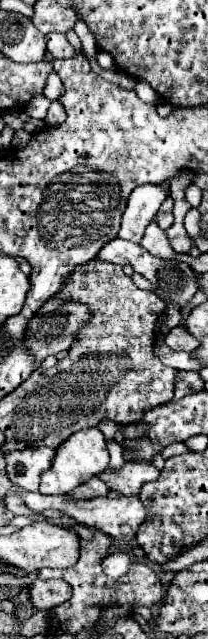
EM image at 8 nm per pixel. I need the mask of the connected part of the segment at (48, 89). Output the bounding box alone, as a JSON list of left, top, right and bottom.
[43,71,63,101]

